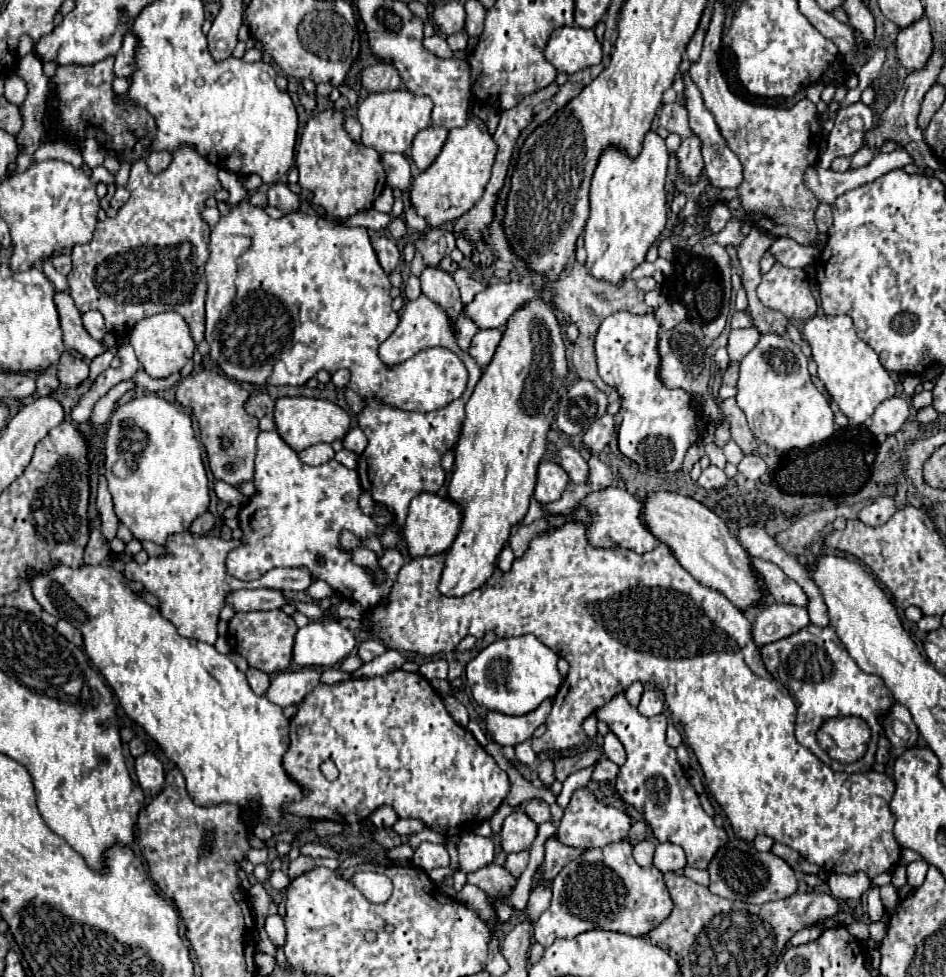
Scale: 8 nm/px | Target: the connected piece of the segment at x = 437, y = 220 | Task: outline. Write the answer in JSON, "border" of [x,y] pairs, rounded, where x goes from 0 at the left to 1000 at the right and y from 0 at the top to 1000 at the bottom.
{"border":[[[497,121],[490,131],[480,131],[474,137],[474,143],[461,166],[448,174],[433,192],[433,209],[438,211],[440,219],[446,221],[452,231],[469,231],[471,227],[484,225],[510,203],[518,184],[522,160],[524,145],[510,123]]]}

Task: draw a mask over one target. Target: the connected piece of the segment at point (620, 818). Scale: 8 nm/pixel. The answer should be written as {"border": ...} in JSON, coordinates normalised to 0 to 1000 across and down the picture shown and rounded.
{"border":[[[613,807],[607,811],[603,823],[596,829],[596,837],[590,845],[590,860],[598,866],[611,866],[611,868],[632,868],[647,862],[658,862],[664,856],[666,850],[666,835],[653,827],[645,827],[628,817],[628,813],[622,807]]]}

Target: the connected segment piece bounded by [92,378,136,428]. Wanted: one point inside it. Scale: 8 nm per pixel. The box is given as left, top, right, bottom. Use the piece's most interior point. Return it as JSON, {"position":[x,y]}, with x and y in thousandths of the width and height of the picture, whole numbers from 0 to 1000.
{"position":[109,419]}

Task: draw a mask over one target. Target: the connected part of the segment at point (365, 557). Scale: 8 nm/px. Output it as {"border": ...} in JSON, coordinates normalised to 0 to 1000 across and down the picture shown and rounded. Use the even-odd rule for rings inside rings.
{"border":[[[376,561],[376,563],[372,563],[372,573],[374,573],[374,577],[383,579],[385,583],[393,583],[393,585],[395,585],[397,579],[400,579],[400,567],[393,565],[393,563]]]}

